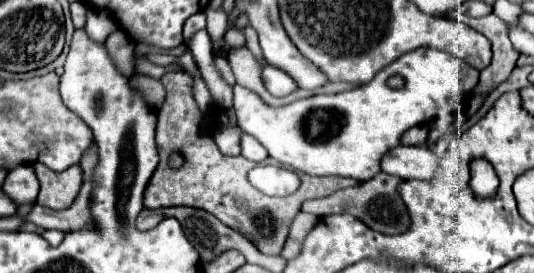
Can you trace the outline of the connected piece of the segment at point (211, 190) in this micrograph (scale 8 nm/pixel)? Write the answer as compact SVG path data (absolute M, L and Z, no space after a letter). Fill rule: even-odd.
M168 71L160 81L166 87L166 99L158 111L158 129L156 129L160 165L145 189L144 208L160 209L160 207L188 205L188 207L204 209L212 213L214 217L218 217L230 229L236 229L244 237L248 237L248 241L254 243L258 251L262 251L264 255L280 255L286 243L290 225L306 199L328 197L336 193L338 189L360 185L360 181L346 179L346 177L312 177L306 173L298 173L302 185L294 195L268 197L260 193L258 189L250 185L246 177L256 163L248 161L242 155L238 157L222 155L220 149L216 147L210 127L214 127L216 117L220 115L220 109L216 109L214 105L208 113L204 113L198 107L194 99L194 89L192 89L194 77L188 71ZM172 153L180 153L184 157L182 167L178 169L170 167L168 159ZM238 201L244 203L244 209L238 207Z

